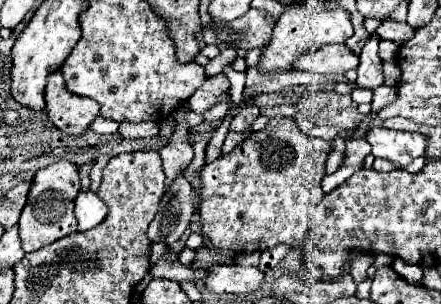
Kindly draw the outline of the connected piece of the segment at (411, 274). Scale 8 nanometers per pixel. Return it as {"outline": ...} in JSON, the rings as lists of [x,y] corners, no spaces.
{"outline":[[[395,258],[393,264],[391,264],[391,268],[393,268],[397,274],[401,274],[407,282],[411,282],[411,284],[421,284],[421,278],[423,278],[423,268],[421,268],[421,266],[409,264],[409,262],[405,262],[403,258]]]}

